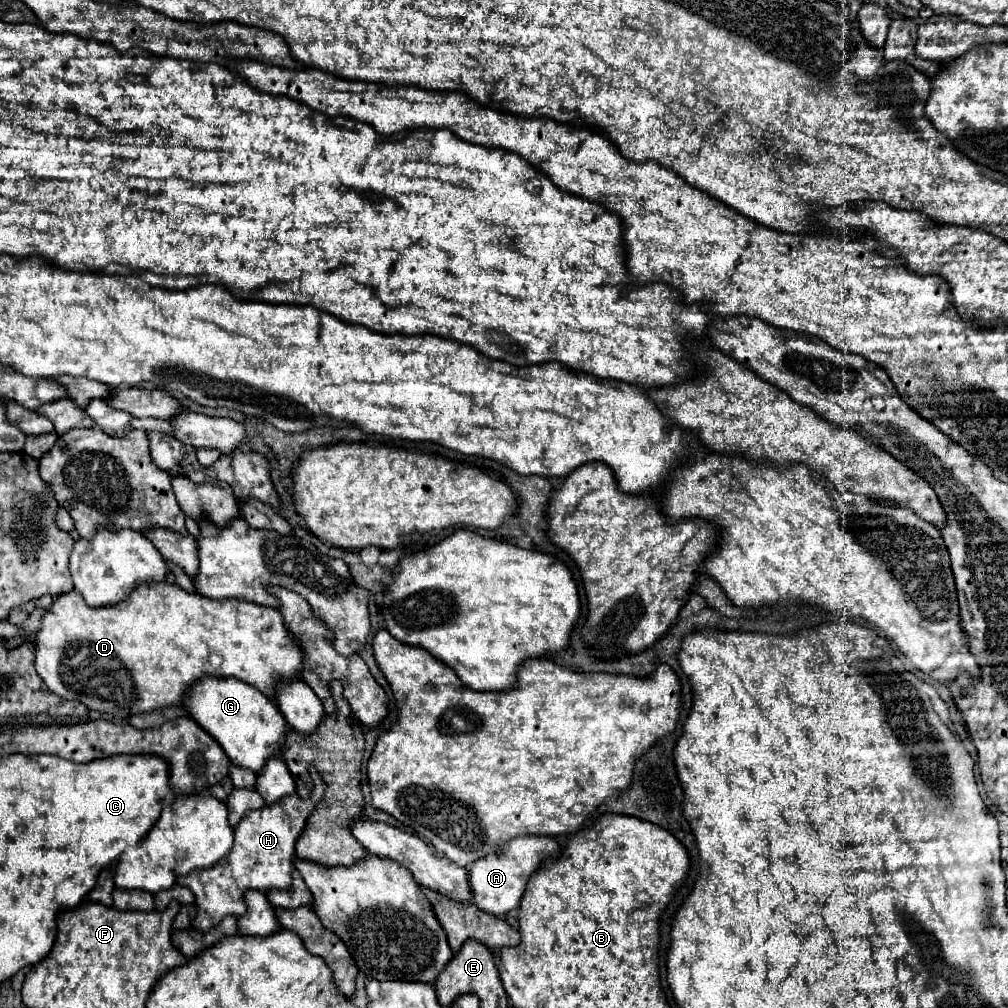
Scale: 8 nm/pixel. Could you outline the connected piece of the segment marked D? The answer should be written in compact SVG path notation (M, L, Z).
M169 582L139 584L123 604L107 608L87 606L77 590L59 594L43 614L33 644L35 670L49 684L51 692L59 692L67 700L79 700L87 708L123 722L133 714L181 704L185 690L207 674L233 676L273 696L277 680L299 678L303 664L303 652L299 652L289 632L285 632L279 610L239 598L211 600Z

